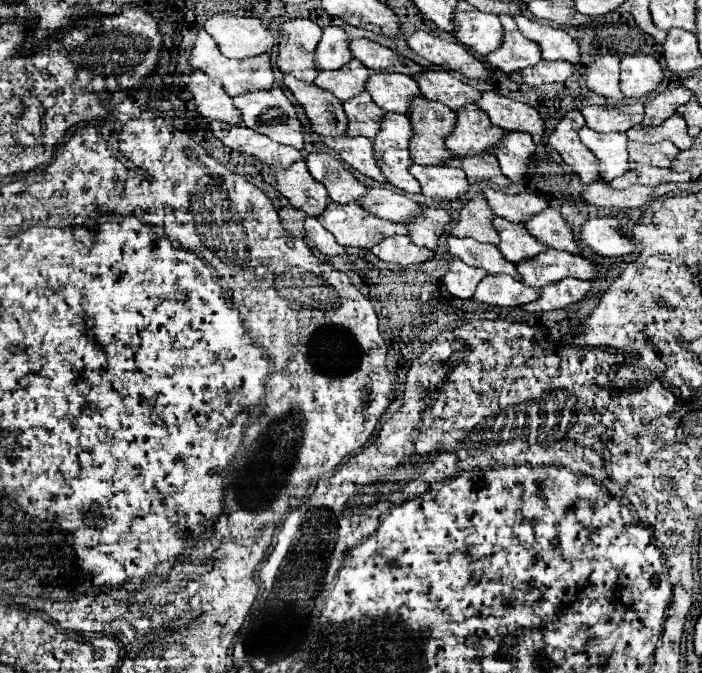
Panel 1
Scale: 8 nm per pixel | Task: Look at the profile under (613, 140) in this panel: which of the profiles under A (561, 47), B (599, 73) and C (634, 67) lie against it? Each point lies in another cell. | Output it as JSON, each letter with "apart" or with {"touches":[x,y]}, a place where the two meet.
{"A":"apart","B":"apart","C":"apart"}

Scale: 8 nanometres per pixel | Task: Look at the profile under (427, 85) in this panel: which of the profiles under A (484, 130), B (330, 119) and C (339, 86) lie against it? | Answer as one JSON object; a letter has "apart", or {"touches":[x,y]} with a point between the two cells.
{"A":{"touches":[465,104]},"B":"apart","C":"apart"}

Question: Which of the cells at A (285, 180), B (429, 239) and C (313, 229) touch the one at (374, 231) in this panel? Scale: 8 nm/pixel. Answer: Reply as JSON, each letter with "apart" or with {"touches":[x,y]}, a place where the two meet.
{"A":{"touches":[324,209]},"B":{"touches":[406,228]},"C":{"touches":[330,233]}}

